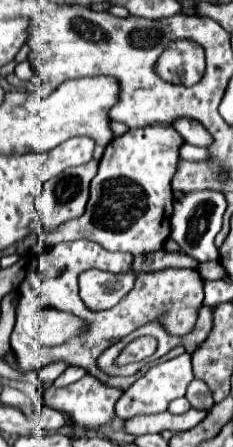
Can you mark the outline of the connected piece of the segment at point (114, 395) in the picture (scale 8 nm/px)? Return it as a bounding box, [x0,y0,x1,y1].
[46,376,122,430]

